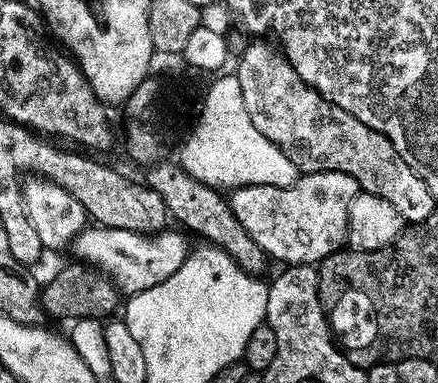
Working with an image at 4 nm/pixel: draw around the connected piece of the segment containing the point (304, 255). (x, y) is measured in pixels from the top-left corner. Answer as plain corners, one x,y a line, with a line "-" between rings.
305,173
296,176
292,185
246,185
230,194
233,215
241,219
241,227
253,235
253,241
264,249
268,258
283,261
284,266
315,267
330,253
344,248
349,223
349,207
360,192
359,184
344,173

